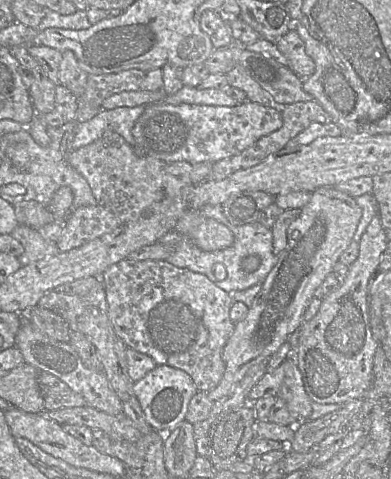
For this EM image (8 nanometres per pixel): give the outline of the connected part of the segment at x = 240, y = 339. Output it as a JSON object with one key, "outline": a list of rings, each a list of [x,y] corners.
{"outline":[[[319,187],[311,193],[309,202],[301,208],[300,215],[287,229],[286,247],[276,255],[276,263],[262,283],[261,290],[255,296],[248,313],[244,319],[235,324],[233,333],[224,346],[222,358],[225,363],[225,371],[219,384],[207,392],[211,401],[217,401],[228,395],[243,379],[250,367],[262,360],[269,360],[287,341],[288,336],[302,326],[303,313],[314,297],[314,291],[332,272],[340,255],[353,240],[361,216],[362,210],[355,198],[334,187]]]}

